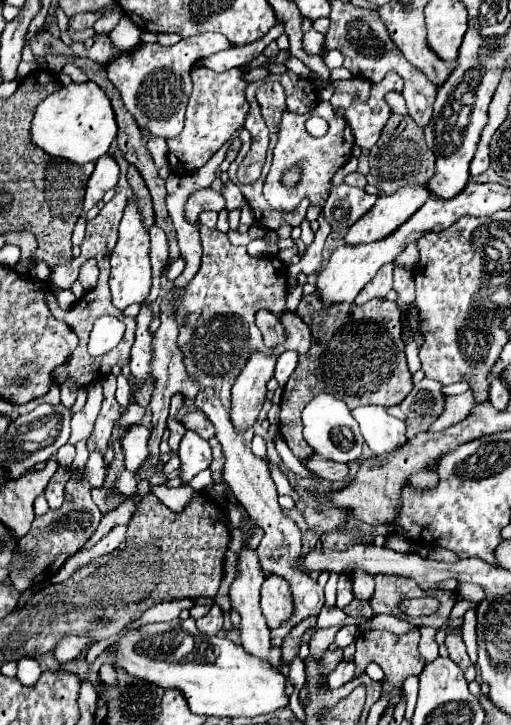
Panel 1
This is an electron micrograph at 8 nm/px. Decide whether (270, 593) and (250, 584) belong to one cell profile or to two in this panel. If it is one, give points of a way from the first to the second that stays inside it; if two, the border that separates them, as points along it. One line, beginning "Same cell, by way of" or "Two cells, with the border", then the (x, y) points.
Two cells, with the border (267, 575), (265, 582), (262, 584), (260, 590), (260, 606), (262, 609), (262, 614), (265, 616), (267, 625), (269, 626), (270, 630)

